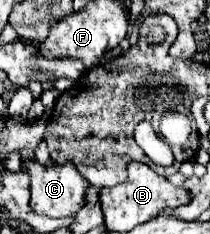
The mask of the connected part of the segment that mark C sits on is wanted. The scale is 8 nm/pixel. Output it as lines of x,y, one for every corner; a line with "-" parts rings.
37,162
23,164
29,168
31,174
31,210
35,214
45,214
51,218
73,218
83,206
85,206
85,192
89,188
89,182
73,168
73,164
65,166
53,166
53,168
43,168

